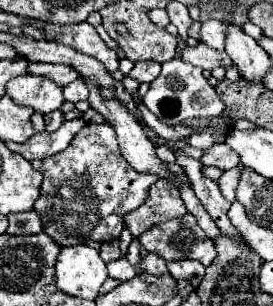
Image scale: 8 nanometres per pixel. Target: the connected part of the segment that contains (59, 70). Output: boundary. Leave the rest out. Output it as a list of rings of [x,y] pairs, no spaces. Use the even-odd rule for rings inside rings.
[[[30,62],[28,72],[40,74],[44,78],[52,78],[60,86],[66,86],[66,84],[76,82],[80,78],[80,74],[72,66],[66,66],[66,64],[40,64],[40,62]]]

